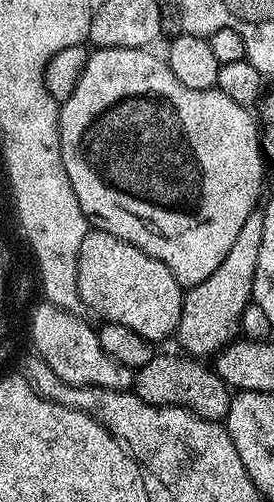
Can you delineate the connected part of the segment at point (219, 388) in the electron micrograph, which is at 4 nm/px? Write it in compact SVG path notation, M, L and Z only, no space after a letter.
M188 354L180 355L153 355L147 366L136 369L131 390L151 406L185 408L196 416L202 416L204 420L224 421L231 399L229 385L216 370L205 365L208 363Z

